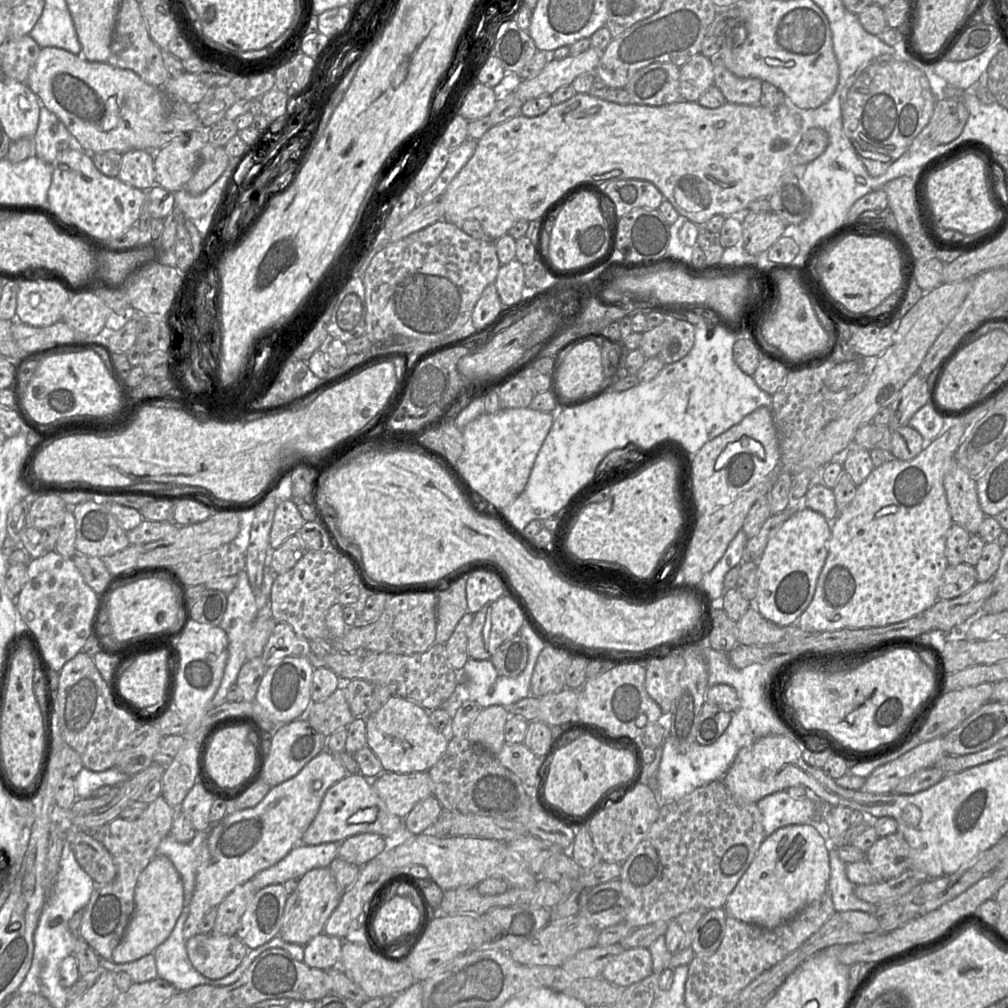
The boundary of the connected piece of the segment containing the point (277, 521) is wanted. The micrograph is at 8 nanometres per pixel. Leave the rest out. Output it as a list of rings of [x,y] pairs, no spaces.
[[[281,498],[274,514],[270,546],[277,549],[286,539],[296,535],[306,521],[292,498]]]

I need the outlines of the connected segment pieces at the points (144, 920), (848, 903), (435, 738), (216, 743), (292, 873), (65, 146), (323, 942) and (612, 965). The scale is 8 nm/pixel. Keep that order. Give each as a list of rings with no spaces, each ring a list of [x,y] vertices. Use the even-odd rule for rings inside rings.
[[[156,855],[141,872],[134,894],[134,911],[124,935],[113,950],[111,961],[124,964],[152,954],[171,934],[184,905],[183,882],[172,861]]]
[[[830,846],[829,860],[828,892],[831,894],[835,911],[862,911],[876,914],[876,905],[865,902],[854,894],[855,885],[849,881],[846,875],[847,864],[839,858],[836,847]]]
[[[392,695],[377,712],[366,714],[367,746],[377,755],[384,771],[427,772],[438,762],[448,746],[449,736],[430,723],[429,713],[413,701]]]
[[[245,726],[218,732],[207,752],[205,770],[222,788],[240,784],[252,772],[255,751]]]
[[[322,843],[295,846],[283,859],[256,874],[252,883],[256,891],[274,884],[284,884],[292,878],[301,878],[315,868],[329,867],[338,857],[340,843]]]
[[[45,106],[41,107],[39,116],[33,155],[46,163],[54,164],[62,151],[77,147],[75,138],[63,122]]]
[[[321,933],[304,947],[304,963],[311,968],[329,970],[340,965],[344,939]]]
[[[631,948],[614,957],[604,967],[601,977],[621,988],[639,982],[653,973],[652,958],[648,948]]]

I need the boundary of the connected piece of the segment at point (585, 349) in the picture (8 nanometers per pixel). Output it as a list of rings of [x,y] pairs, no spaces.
[[[584,341],[567,350],[554,369],[556,390],[566,400],[594,391],[603,377],[601,349],[595,341]]]

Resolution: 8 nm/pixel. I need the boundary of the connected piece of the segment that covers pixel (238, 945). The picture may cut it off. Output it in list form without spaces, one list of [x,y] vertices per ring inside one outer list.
[[[198,933],[185,942],[193,967],[209,979],[221,979],[232,973],[249,949],[234,935]]]

